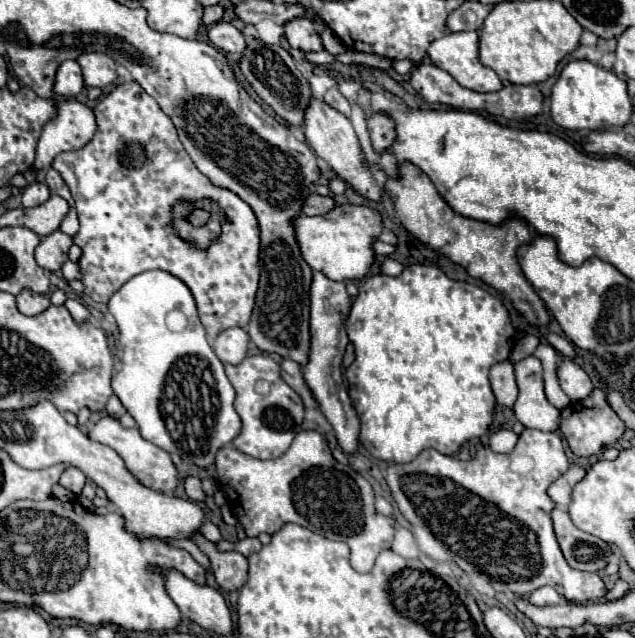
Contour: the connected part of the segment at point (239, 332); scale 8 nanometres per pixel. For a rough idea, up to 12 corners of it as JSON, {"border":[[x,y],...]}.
{"border":[[233,327],[211,347],[223,363],[237,365],[247,355],[249,335]]}

